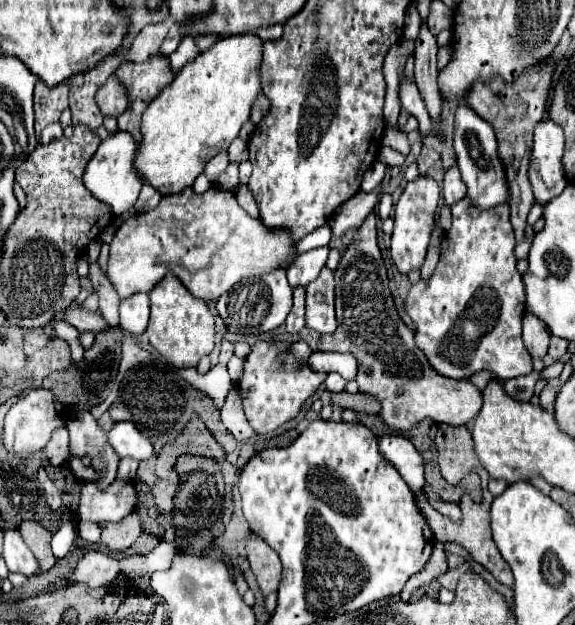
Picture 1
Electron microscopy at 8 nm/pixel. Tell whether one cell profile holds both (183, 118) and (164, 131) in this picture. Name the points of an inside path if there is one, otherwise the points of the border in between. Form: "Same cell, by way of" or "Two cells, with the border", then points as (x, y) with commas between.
Same cell, by way of (173, 126)

